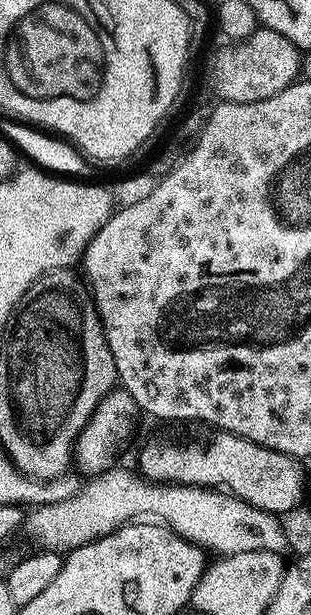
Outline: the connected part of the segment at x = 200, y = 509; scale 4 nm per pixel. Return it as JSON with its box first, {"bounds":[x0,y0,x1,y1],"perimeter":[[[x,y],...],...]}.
{"bounds":[25,467,284,550],"perimeter":[[[114,467],[99,471],[95,475],[99,476],[88,481],[75,496],[35,507],[25,521],[25,530],[46,550],[79,548],[131,522],[161,524],[185,540],[189,536],[278,536],[284,531],[275,513],[260,510],[225,490],[147,482],[133,471]]]}

